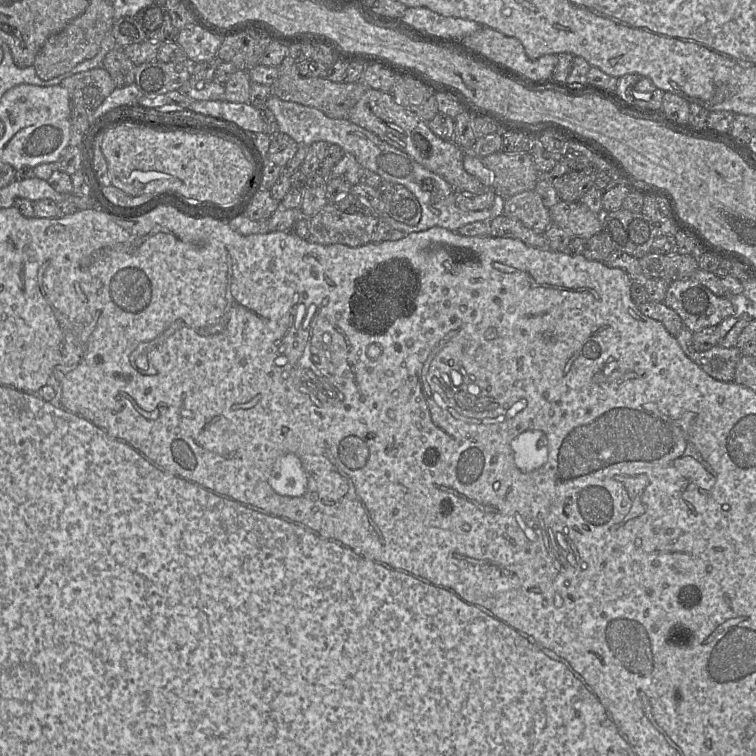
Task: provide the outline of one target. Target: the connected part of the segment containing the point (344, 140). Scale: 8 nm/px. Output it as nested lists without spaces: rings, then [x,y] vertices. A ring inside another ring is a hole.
[[[276,96],[266,101],[266,106],[273,113],[279,133],[291,137],[298,145],[310,146],[319,141],[339,145],[345,153],[352,154],[362,168],[378,174],[383,181],[400,184],[406,187],[417,198],[421,206],[421,219],[415,226],[395,221],[389,216],[377,216],[385,220],[393,229],[400,230],[405,235],[425,231],[438,226],[453,232],[472,222],[489,222],[497,208],[487,208],[479,211],[460,209],[454,199],[454,190],[442,177],[423,167],[405,152],[389,145],[374,133],[352,123],[349,119],[330,118],[320,110],[294,102],[283,101]]]

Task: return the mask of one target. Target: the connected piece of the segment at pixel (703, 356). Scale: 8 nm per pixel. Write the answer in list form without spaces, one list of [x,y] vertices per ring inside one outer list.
[[[714,346],[707,351],[695,351],[688,357],[708,375],[723,382],[733,382],[742,352],[737,347]]]

